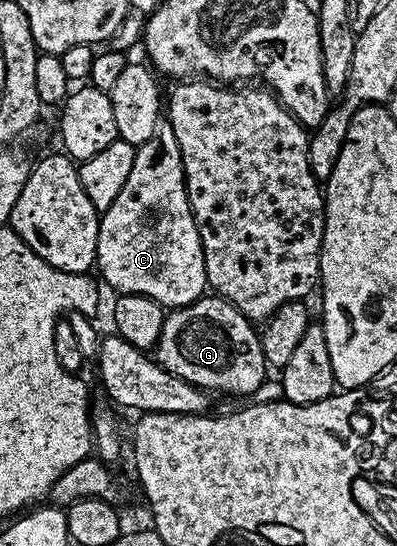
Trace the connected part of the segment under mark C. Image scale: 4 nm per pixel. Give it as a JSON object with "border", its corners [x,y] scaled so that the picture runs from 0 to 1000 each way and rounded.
{"border":[[[413,244],[401,249],[385,262],[373,262],[365,269],[353,271],[338,282],[330,295],[330,310],[320,317],[320,332],[310,339],[310,346],[300,353],[300,361],[290,361],[290,368],[280,368],[280,375],[262,381],[254,396],[254,418],[249,419],[249,456],[244,458],[242,502],[249,505],[249,518],[267,533],[275,531],[285,544],[322,544],[330,548],[368,548],[403,562],[418,573],[453,573],[458,570],[479,570],[491,559],[519,553],[526,531],[526,495],[516,484],[516,436],[506,425],[501,412],[501,397],[491,383],[491,368],[486,366],[486,341],[481,339],[481,324],[471,317],[471,302],[461,288],[461,273],[451,266],[443,245]]]}

